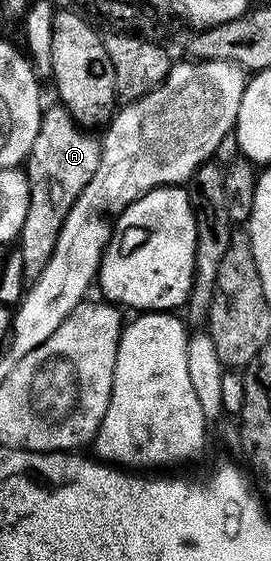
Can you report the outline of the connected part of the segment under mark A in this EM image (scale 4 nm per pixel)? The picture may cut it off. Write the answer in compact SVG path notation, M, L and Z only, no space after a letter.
M48 106L44 110L33 149L25 160L27 180L31 182L31 188L25 225L17 240L17 254L23 262L23 277L27 281L41 277L45 265L49 265L49 257L53 257L53 245L57 245L57 237L61 233L61 225L73 201L77 201L81 189L85 189L93 173L97 173L99 164L100 140L96 136L94 139L90 130L80 127L66 107L54 106Z

